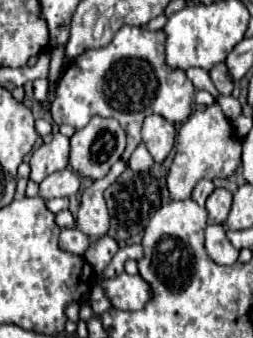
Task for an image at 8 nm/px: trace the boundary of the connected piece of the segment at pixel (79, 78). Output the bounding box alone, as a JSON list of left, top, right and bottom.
[51,27,195,159]

